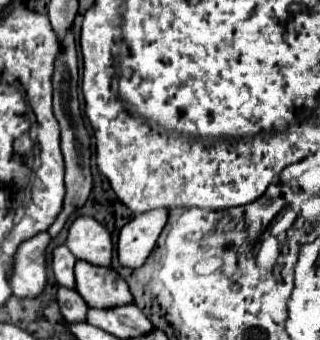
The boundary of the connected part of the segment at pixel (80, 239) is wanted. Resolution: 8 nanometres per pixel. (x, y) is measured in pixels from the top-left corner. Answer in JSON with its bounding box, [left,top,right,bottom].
[66,216,112,266]

